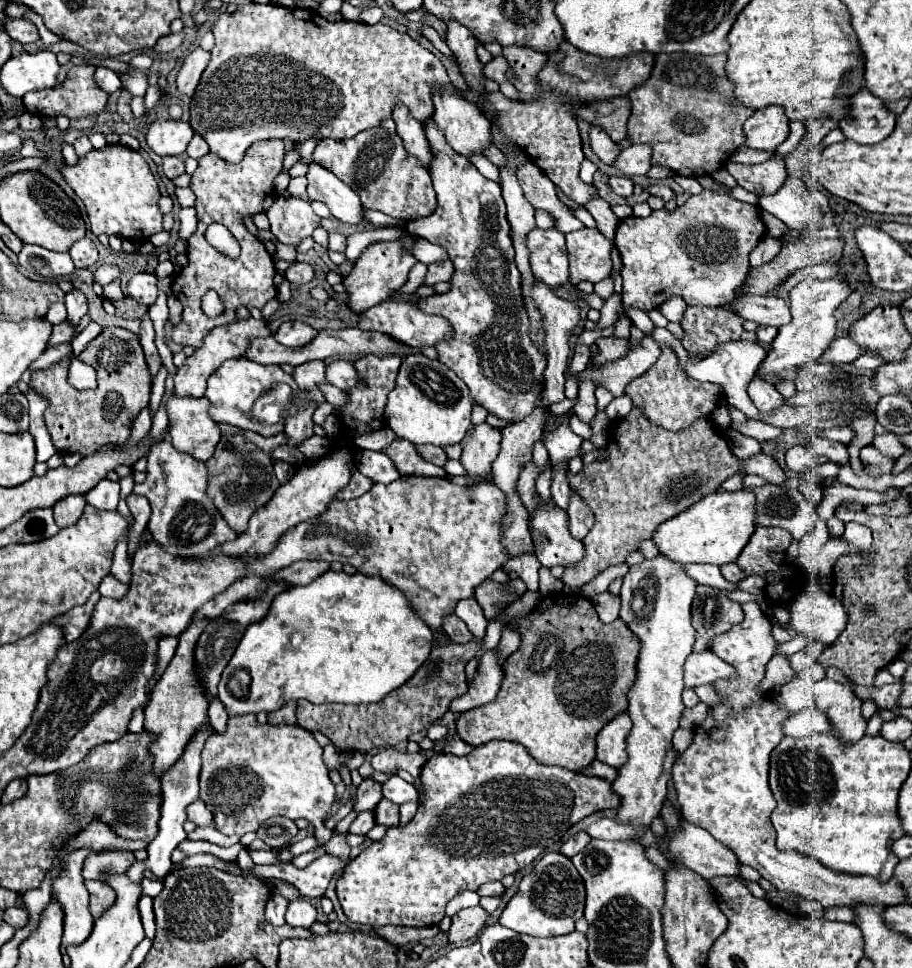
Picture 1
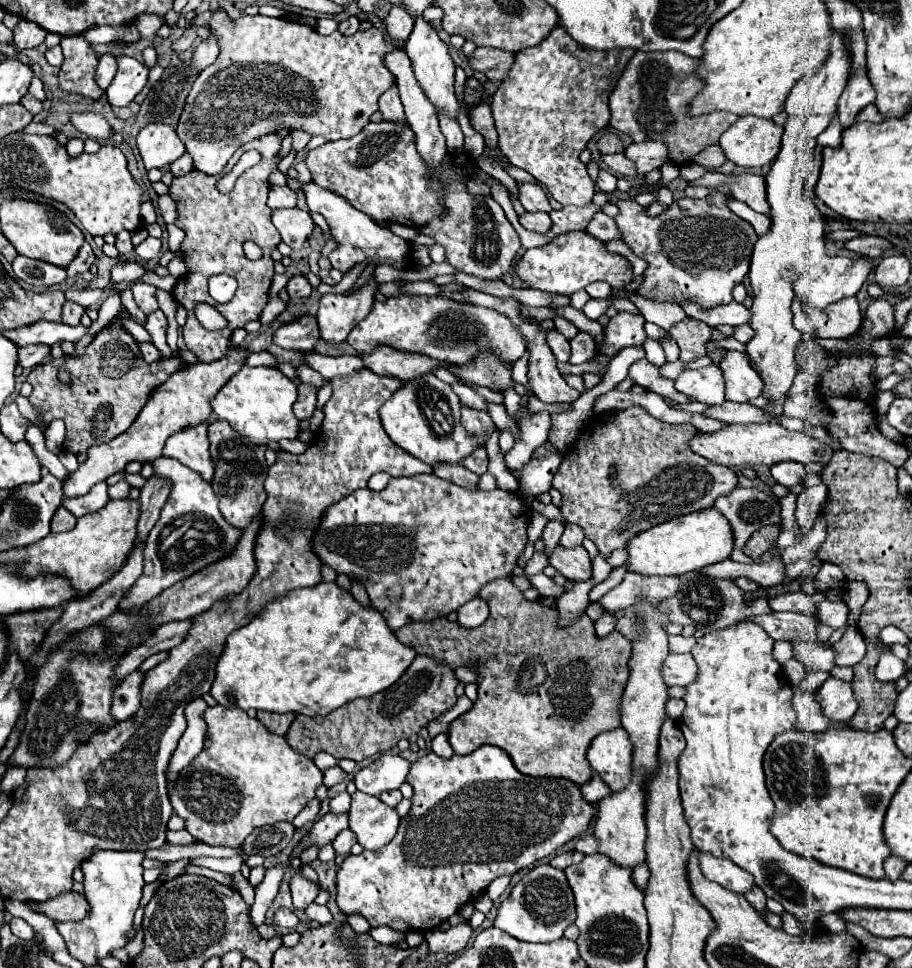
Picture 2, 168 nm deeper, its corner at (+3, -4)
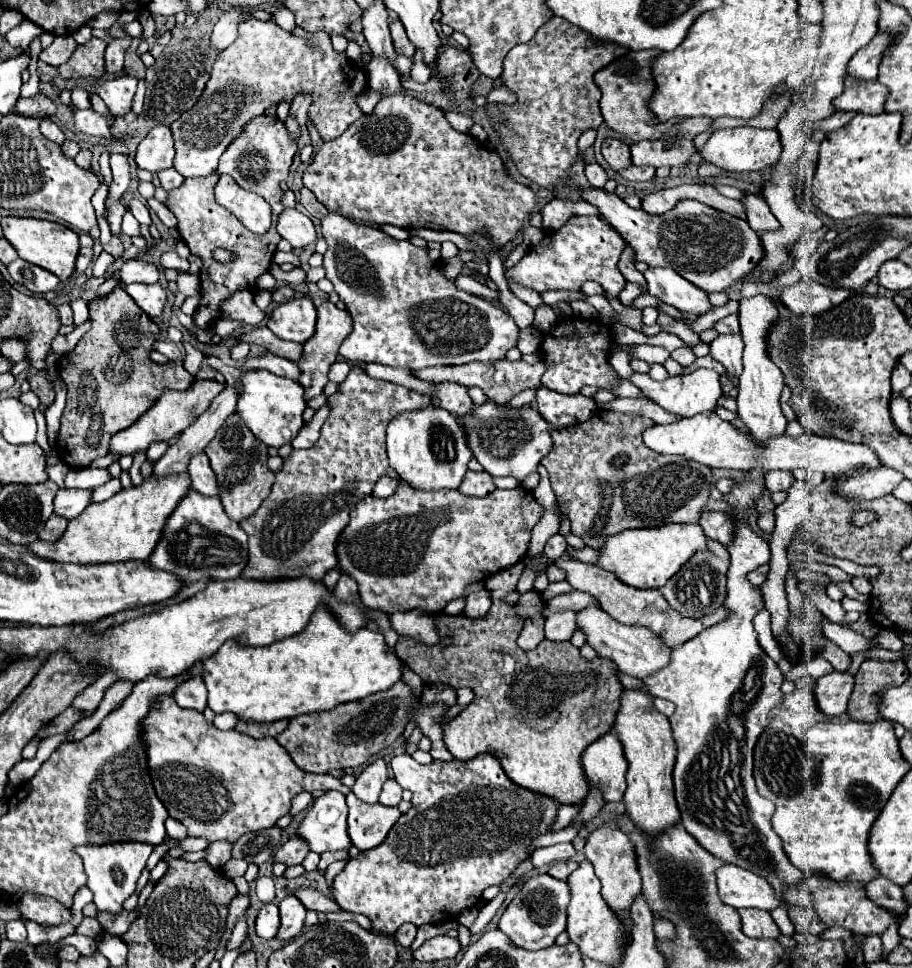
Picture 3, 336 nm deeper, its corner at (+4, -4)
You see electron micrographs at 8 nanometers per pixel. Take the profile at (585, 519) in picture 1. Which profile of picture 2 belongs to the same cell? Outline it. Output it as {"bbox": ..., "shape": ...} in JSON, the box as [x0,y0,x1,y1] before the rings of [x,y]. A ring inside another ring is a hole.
{"bbox":[559,523,585,547],"shape":[[[567,523],[567,525],[565,525],[565,533],[563,533],[559,545],[563,545],[563,547],[577,547],[577,545],[583,543],[583,539],[585,539],[583,529],[581,529],[579,525]]]}

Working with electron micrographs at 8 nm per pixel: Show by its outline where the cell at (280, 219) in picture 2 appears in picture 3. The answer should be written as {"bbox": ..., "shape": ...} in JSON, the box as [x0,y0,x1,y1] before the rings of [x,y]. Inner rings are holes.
{"bbox":[278,209,316,249],"shape":[[[284,209],[278,217],[278,233],[286,237],[286,241],[294,249],[304,249],[306,245],[316,241],[316,229],[312,221],[296,209]]]}

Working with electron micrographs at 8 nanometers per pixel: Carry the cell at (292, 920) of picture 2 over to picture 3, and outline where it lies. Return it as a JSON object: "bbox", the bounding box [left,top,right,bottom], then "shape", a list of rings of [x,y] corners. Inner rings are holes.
{"bbox":[256,903,278,939],"shape":[[[268,903],[262,905],[256,917],[256,935],[262,939],[272,939],[278,933],[278,905]]]}

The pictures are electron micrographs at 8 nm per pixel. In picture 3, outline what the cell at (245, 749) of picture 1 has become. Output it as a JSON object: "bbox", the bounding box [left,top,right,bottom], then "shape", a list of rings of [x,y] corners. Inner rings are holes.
{"bbox":[142,695,352,843],"shape":[[[160,695],[152,703],[150,713],[142,719],[142,741],[154,791],[170,817],[186,825],[190,837],[206,837],[208,841],[226,839],[234,843],[244,833],[274,827],[282,815],[288,815],[292,797],[302,791],[337,790],[344,795],[352,791],[332,775],[306,775],[298,771],[290,755],[286,755],[286,749],[276,743],[274,737],[254,739],[234,729],[220,731],[208,723],[202,713],[178,707],[170,695]]]}

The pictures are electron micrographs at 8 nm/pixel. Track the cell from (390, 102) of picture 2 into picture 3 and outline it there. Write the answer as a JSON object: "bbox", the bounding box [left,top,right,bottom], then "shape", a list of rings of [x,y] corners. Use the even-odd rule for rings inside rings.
{"bbox":[364,55,400,95],"shape":[[[374,55],[370,57],[368,65],[364,65],[368,87],[374,91],[382,91],[384,95],[392,95],[392,91],[400,91],[398,71],[392,65],[392,59],[386,55]]]}

